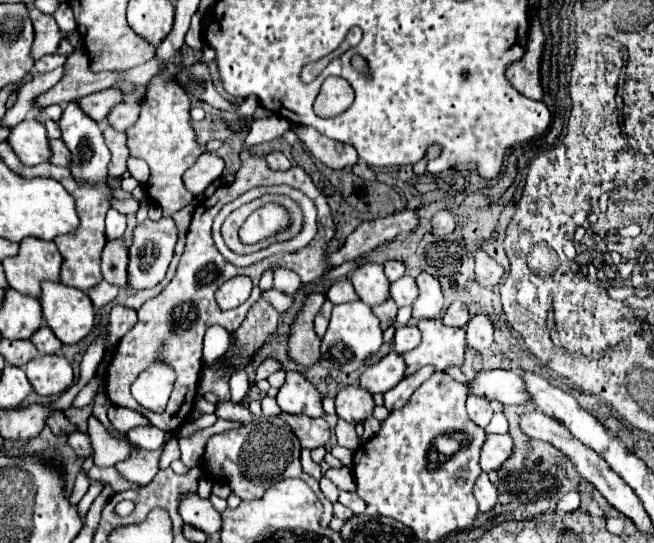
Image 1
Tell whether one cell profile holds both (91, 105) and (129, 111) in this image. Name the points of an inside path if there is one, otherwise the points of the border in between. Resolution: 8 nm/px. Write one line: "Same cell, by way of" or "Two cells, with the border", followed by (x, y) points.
Two cells, with the border (106, 124), (107, 117), (111, 114), (111, 111), (116, 106), (118, 106), (118, 104), (124, 103), (127, 98)

